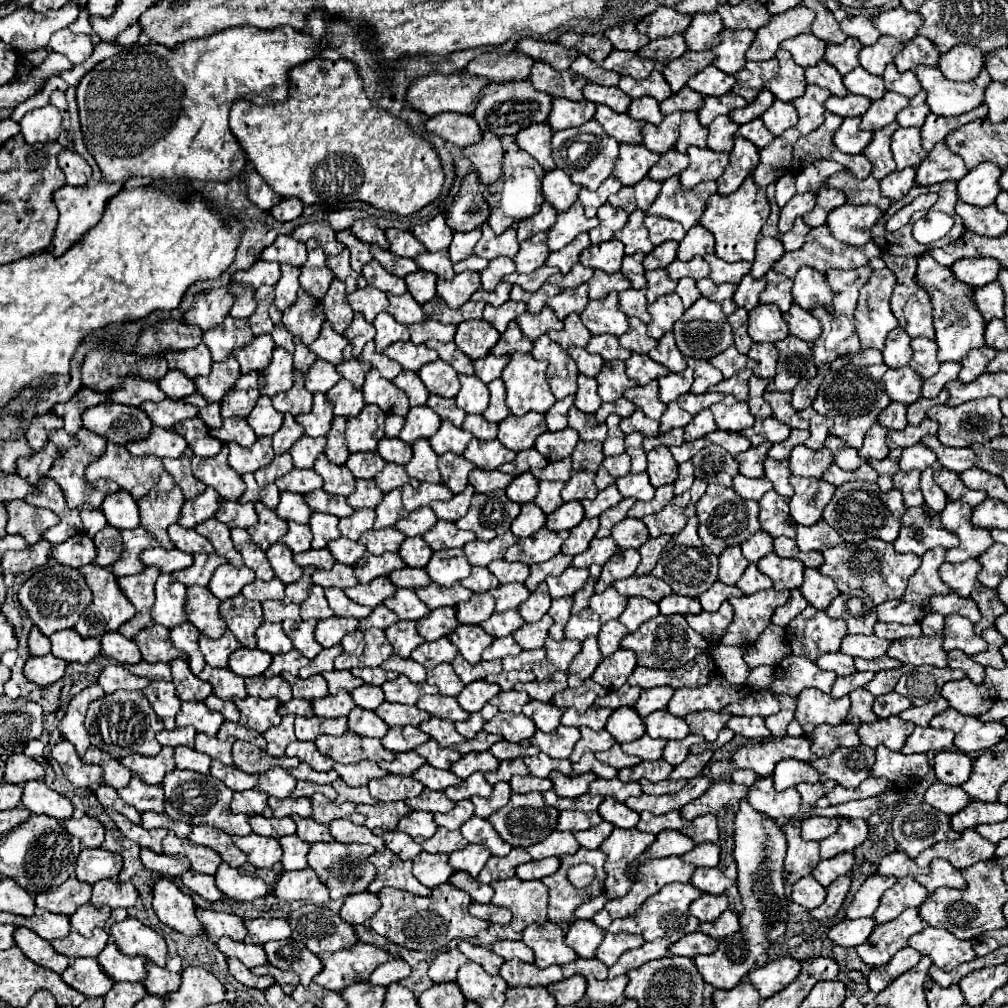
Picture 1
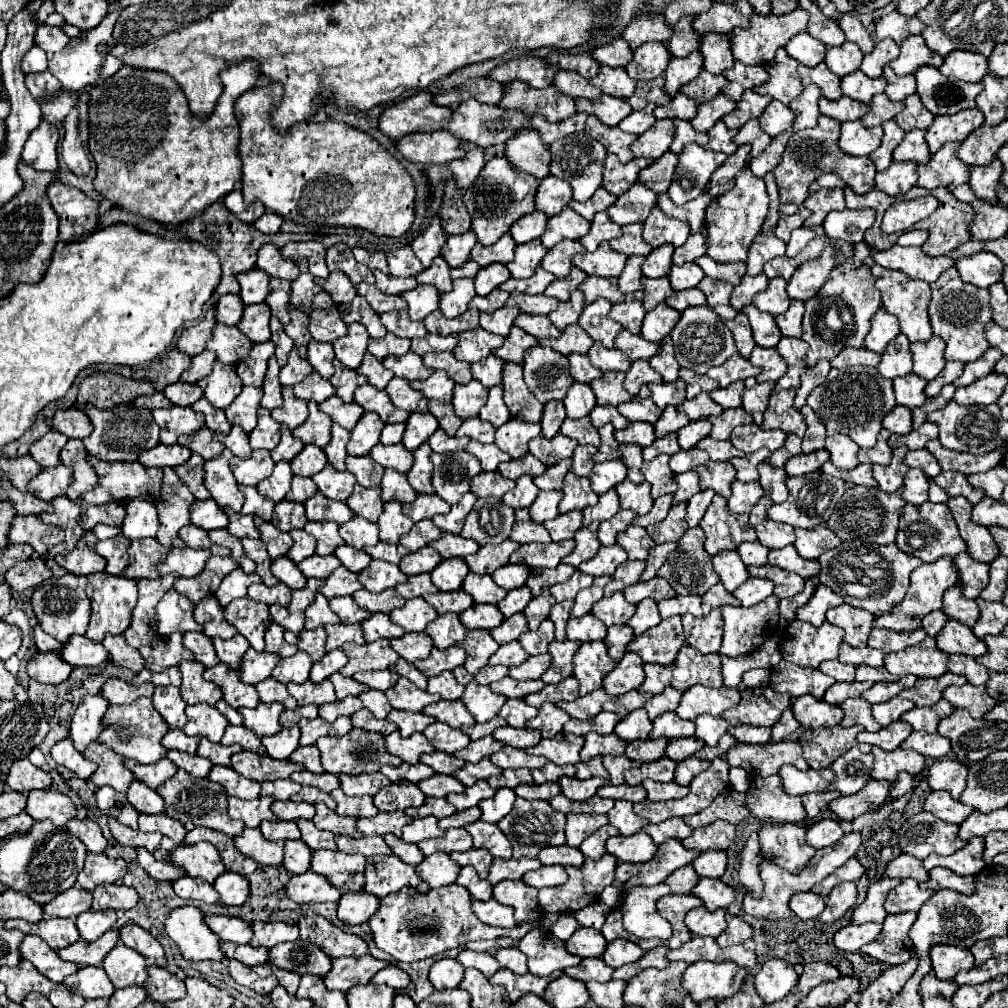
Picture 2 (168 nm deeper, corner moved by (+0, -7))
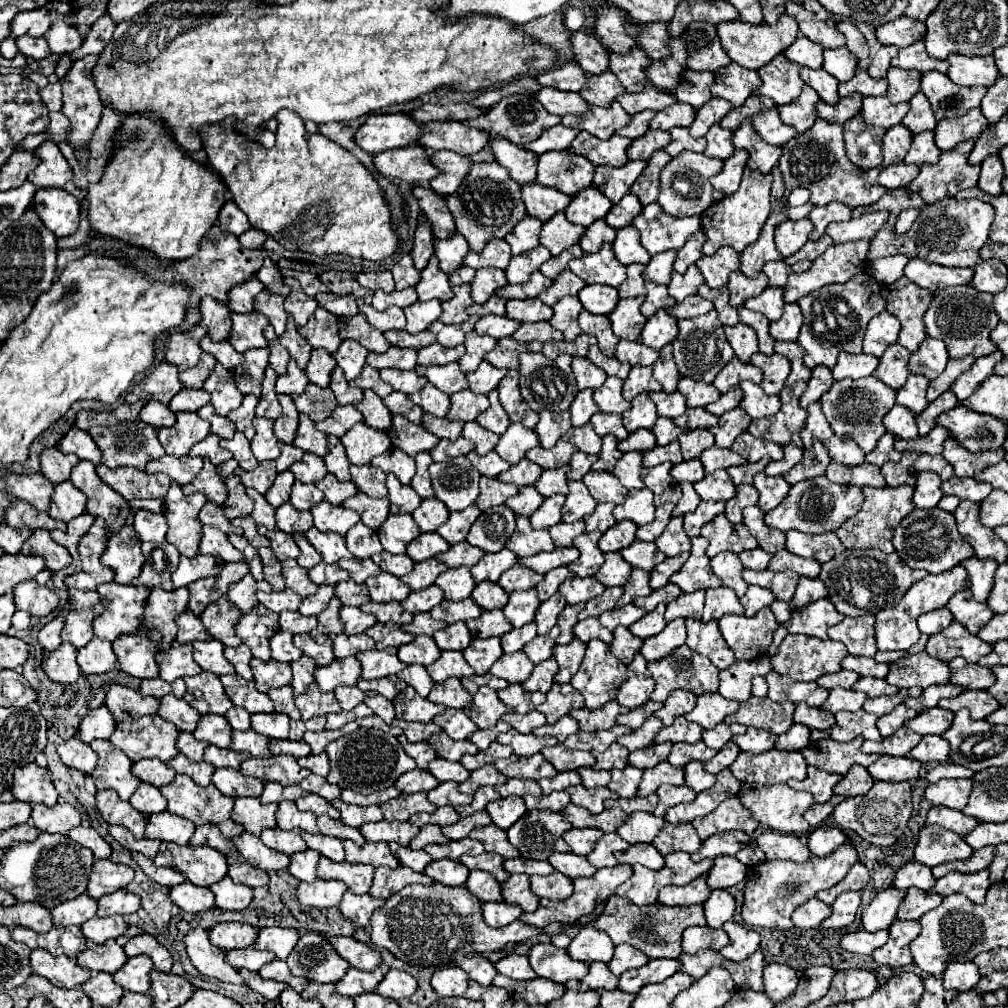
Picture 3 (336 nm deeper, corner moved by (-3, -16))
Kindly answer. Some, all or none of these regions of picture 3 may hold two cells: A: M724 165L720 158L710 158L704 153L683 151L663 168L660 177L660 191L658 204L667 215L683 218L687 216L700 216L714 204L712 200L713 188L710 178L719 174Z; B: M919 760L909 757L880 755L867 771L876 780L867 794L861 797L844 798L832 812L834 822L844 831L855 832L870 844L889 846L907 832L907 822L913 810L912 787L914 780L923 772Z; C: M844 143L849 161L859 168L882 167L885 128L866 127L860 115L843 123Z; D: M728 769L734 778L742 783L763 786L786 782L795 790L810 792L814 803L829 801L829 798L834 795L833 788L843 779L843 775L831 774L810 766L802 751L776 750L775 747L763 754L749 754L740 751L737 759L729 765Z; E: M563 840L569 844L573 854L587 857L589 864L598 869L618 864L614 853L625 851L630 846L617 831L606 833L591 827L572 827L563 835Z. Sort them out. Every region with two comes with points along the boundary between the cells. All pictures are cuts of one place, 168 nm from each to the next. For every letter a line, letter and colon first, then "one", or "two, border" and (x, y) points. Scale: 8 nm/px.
A: one
B: two, border (876, 781), (897, 782), (909, 780), (912, 782)
C: one
D: two, border (809, 765), (806, 770), (806, 776), (802, 780), (790, 779), (786, 783)
E: two, border (605, 832), (594, 842), (586, 854), (587, 856)

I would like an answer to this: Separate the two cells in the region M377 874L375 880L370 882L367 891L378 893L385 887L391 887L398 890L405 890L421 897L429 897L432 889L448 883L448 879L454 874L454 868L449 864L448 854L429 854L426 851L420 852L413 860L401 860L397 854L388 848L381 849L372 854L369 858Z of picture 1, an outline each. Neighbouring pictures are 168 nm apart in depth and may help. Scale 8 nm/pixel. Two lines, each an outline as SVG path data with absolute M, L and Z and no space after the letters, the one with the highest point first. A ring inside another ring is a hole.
M388 848L381 849L369 858L377 874L375 880L370 882L367 891L378 893L385 887L405 890L421 897L429 897L432 889L421 884L412 872L411 860L401 860L397 854Z
M422 851L411 862L415 878L430 889L448 883L455 871L449 864L448 854L429 854Z

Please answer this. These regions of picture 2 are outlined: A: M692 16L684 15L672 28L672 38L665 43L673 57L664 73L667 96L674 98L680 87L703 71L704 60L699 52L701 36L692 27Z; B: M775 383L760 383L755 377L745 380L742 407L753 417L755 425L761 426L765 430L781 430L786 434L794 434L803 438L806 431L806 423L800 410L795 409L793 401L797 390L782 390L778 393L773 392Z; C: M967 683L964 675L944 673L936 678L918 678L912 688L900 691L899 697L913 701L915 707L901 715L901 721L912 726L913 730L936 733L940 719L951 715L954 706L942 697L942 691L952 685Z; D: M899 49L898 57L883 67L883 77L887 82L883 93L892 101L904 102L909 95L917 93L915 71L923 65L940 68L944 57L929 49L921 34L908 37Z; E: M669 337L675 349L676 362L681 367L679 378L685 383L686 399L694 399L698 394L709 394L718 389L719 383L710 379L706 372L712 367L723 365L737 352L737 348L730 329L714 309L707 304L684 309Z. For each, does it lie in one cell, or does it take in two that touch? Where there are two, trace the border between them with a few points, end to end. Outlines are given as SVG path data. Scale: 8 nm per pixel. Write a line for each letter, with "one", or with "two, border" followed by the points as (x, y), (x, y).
A: two, border (698, 50), (693, 50), (685, 56), (673, 56)
B: two, border (773, 392), (769, 396), (768, 405), (763, 412), (761, 425)
C: two, border (942, 698), (931, 705), (915, 707)
D: two, border (889, 64), (897, 74), (914, 74)
E: two, border (681, 368), (685, 367), (697, 374), (705, 375)

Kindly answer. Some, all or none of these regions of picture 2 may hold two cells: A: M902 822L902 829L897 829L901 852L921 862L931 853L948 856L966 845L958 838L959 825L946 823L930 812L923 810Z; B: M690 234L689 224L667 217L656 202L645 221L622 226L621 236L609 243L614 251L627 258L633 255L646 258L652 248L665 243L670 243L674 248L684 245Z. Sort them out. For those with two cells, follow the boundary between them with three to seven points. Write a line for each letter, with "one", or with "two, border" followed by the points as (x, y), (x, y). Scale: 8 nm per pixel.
A: one
B: two, border (642, 223), (641, 237), (652, 247)

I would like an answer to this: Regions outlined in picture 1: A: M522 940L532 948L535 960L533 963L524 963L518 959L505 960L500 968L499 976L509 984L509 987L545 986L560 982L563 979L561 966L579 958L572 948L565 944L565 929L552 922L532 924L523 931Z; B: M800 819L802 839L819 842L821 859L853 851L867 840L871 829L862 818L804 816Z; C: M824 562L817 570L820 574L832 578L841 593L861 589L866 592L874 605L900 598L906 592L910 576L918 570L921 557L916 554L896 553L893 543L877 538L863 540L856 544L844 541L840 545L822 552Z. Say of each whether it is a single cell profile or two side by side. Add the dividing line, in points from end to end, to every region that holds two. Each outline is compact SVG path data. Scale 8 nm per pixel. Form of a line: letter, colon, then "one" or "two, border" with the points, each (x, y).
A: two, border (532, 963), (540, 968), (552, 964), (557, 964), (560, 967)
B: two, border (841, 819), (837, 828), (819, 842)
C: one

